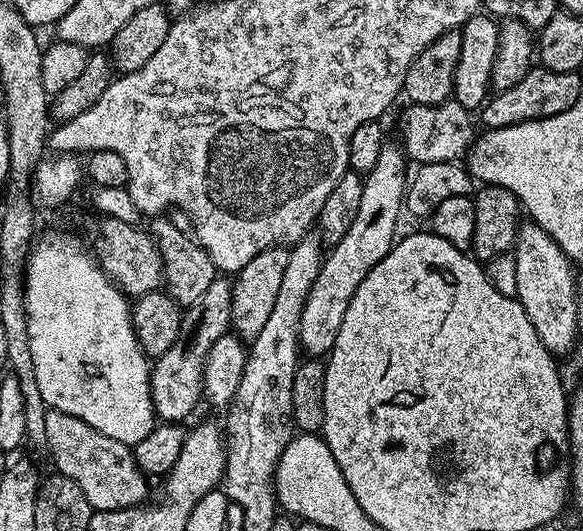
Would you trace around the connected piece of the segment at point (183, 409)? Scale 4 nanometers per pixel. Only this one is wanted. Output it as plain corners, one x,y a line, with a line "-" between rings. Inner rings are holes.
218,277
211,281
211,286
203,292
203,297
195,301
193,307
188,308
183,315
184,327
180,338
167,349
159,358
152,360
149,373
149,388
151,389
151,401
153,402
154,416
161,423
180,424
200,404
203,399
203,388
205,385
205,362
209,359
211,345
219,341
230,330
229,318
231,317
231,301
233,300
233,284
228,278

